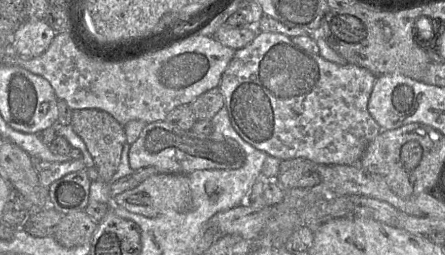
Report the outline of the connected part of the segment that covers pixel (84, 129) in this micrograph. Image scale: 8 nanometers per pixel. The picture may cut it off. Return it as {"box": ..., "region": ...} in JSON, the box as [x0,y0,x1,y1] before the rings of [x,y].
{"box":[71,109,126,185],"region":[[[98,109],[73,110],[71,126],[92,156],[98,179],[111,185],[126,143],[124,126]]]}

